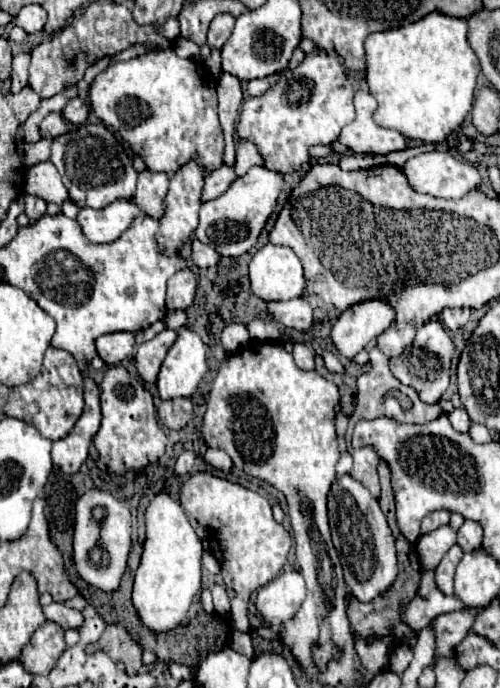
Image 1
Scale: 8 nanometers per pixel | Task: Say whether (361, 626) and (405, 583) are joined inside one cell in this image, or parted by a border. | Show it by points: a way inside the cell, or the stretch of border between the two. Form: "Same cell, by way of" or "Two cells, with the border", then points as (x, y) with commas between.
Same cell, by way of (388, 610)

